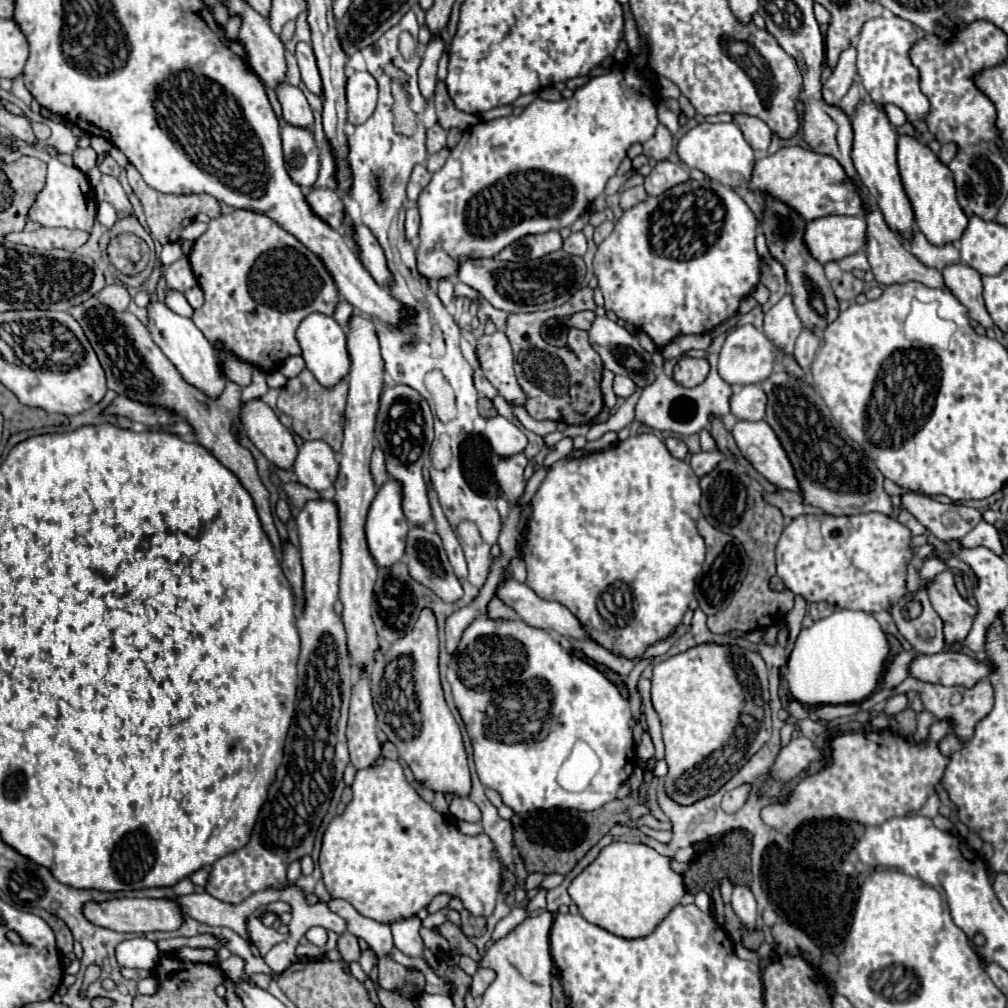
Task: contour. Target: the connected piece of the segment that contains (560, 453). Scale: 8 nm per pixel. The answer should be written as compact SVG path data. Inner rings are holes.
M571 437L564 438L554 447L555 449L552 452L549 452L544 459L543 465L545 467L550 467L554 462L566 457L573 449L573 439Z

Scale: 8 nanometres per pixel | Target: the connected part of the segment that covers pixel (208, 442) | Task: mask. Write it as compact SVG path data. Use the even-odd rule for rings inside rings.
M90 298L90 300L74 306L70 310L70 314L80 322L92 348L96 350L98 360L106 372L110 390L114 390L116 394L126 396L134 402L142 402L142 404L148 404L154 408L164 408L164 410L172 412L174 416L178 416L180 420L186 420L194 430L196 442L200 446L204 446L216 460L220 460L230 472L236 474L240 484L248 490L248 494L254 500L258 518L274 546L276 556L282 558L282 542L280 542L278 530L274 526L274 518L272 518L272 510L270 510L270 502L268 502L268 490L264 488L264 484L258 478L256 462L254 462L250 450L246 450L242 444L238 444L230 432L230 416L236 418L240 412L242 386L238 386L236 382L228 382L226 392L222 394L222 400L206 400L206 396L202 396L202 392L198 392L194 386L190 386L190 384L186 384L186 380L182 380L182 376L178 374L174 364L170 364L170 360L166 360L166 356L162 356L162 350L154 344L148 328L134 314L114 312L114 310L106 308L104 304L100 304L96 298Z

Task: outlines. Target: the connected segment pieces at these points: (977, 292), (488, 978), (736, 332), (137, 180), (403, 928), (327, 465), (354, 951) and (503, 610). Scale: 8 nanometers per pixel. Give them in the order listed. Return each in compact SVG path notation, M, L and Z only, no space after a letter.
M958 262L958 264L944 268L942 276L944 276L946 288L966 306L970 318L976 320L978 324L982 324L984 328L992 328L994 322L984 306L980 274L974 272L974 268Z
M478 968L476 974L472 976L472 986L470 986L470 994L474 998L480 998L484 994L484 990L488 988L488 984L496 978L496 972L494 970L488 970L488 968Z
M752 324L736 326L732 332L728 332L724 346L720 350L718 358L718 374L728 384L758 384L774 370L774 350L772 342Z
M128 164L126 172L128 172L128 182L130 182L134 194L136 194L136 196L140 198L140 202L142 202L148 228L150 228L152 236L154 236L160 244L176 242L176 240L180 238L180 228L184 230L184 228L192 222L192 218L196 218L200 212L208 214L210 218L220 216L220 204L218 204L212 196L206 196L206 194L198 194L198 196L168 196L168 194L162 194L162 192L158 192L158 190L152 190L150 186L146 186L146 182L142 180L142 176L138 174L138 170L136 170L132 164Z
M412 916L406 920L398 920L390 924L392 936L394 936L394 946L402 950L410 958L420 958L424 956L424 944L420 938L420 918Z
M306 440L298 448L298 456L294 460L294 474L298 482L308 486L310 490L328 490L338 474L334 450L324 440Z
M342 934L340 936L340 942L338 942L338 950L340 954L344 956L344 962L350 962L350 960L358 960L360 956L360 946L358 946L358 938L352 936L352 934Z
M492 596L492 600L486 606L486 612L490 618L506 618L506 620L516 620L516 612L504 604L498 596Z

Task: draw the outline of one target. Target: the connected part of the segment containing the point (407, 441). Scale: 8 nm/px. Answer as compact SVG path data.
M396 384L384 386L380 396L380 408L376 414L374 438L386 456L386 470L392 480L402 486L402 510L408 522L426 526L432 520L424 468L430 462L430 446L434 442L434 418L428 402L410 386Z

